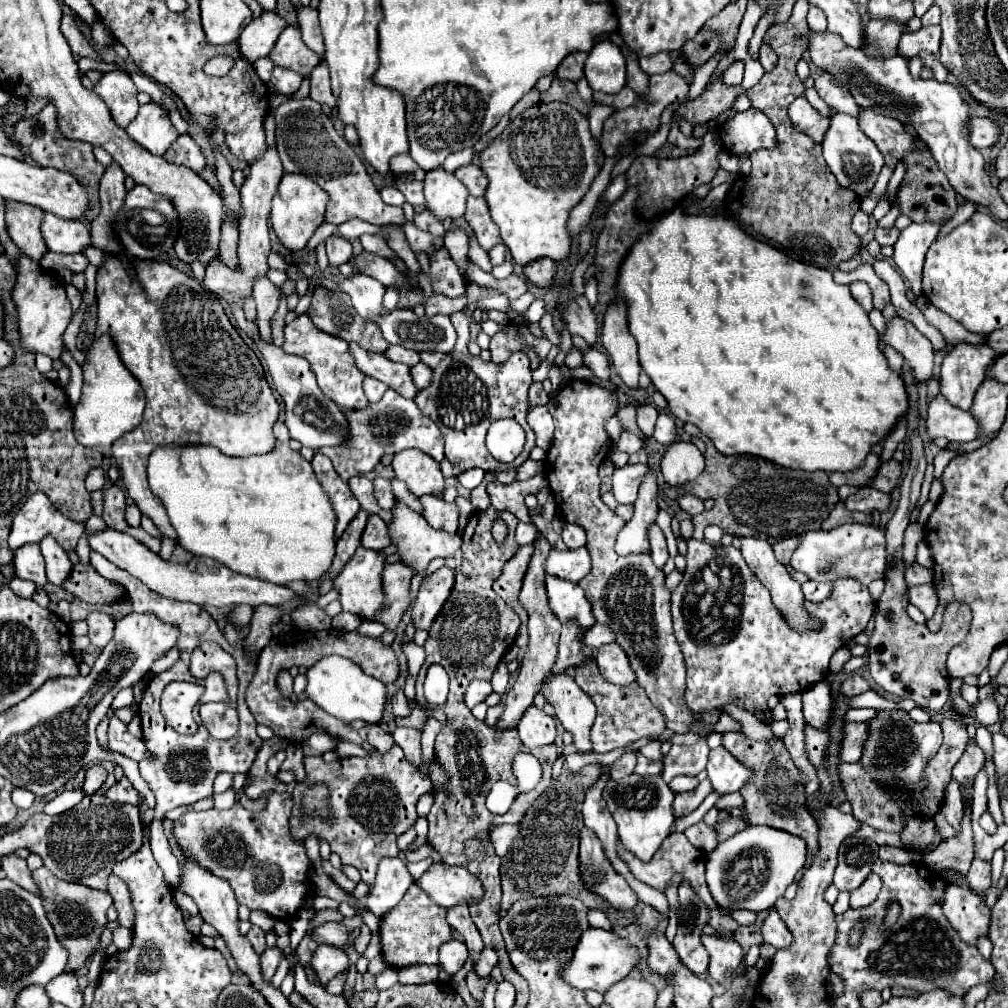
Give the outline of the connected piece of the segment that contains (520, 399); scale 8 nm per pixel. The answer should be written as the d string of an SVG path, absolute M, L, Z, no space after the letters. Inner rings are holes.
M463 312L451 314L451 322L457 332L455 348L449 354L423 350L419 352L421 362L429 364L433 370L433 382L429 388L421 390L415 398L419 410L429 416L445 436L445 458L453 464L453 476L463 474L469 468L483 468L489 470L515 470L521 466L529 452L535 448L535 434L527 424L527 390L533 382L531 378L531 362L525 352L511 354L511 360L505 364L483 362L475 358L467 350L469 342L469 318ZM499 418L515 418L527 432L527 444L523 452L511 464L497 462L485 448L485 434L491 422Z

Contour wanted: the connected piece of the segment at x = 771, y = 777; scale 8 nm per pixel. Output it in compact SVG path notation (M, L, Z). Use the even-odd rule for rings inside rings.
M725 732L723 746L737 760L753 768L751 784L745 784L741 788L741 794L745 798L745 812L751 824L765 824L765 826L803 838L807 844L807 858L809 858L807 862L811 862L817 850L817 822L813 820L811 812L805 808L805 786L801 784L799 770L795 762L791 760L785 744L781 740L757 742L757 740L747 738L741 732Z

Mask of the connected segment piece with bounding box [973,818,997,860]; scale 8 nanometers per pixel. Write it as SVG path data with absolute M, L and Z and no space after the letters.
M973 818L973 832L975 832L975 856L983 858L983 860L991 860L995 848L997 848L997 838L995 836L987 836L987 832L979 826L977 818Z

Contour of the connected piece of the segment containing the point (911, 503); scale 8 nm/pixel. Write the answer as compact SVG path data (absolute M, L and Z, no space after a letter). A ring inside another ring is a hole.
M913 434L909 440L911 446L911 460L907 476L901 482L901 496L899 506L893 518L885 526L887 536L887 576L885 576L885 590L875 606L875 628L869 636L867 644L867 664L871 672L871 680L891 696L897 698L911 698L919 708L929 712L939 712L949 702L949 684L951 678L947 674L945 662L947 654L955 644L961 644L971 628L971 608L967 604L954 601L945 610L941 630L931 632L925 624L915 624L907 616L907 584L903 580L903 532L909 524L909 516L917 504L919 490L925 476L925 454L923 442L919 434Z

